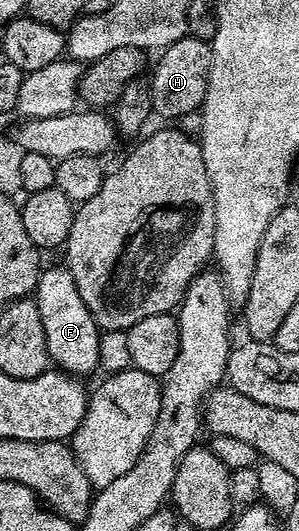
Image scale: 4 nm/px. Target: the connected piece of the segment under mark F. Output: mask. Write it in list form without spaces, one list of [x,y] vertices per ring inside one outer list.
[[[67,265],[41,269],[40,279],[36,282],[34,301],[41,314],[42,327],[46,336],[46,348],[49,359],[64,373],[73,376],[85,376],[100,365],[101,329],[97,326],[90,308],[86,308],[74,284],[74,276]]]

